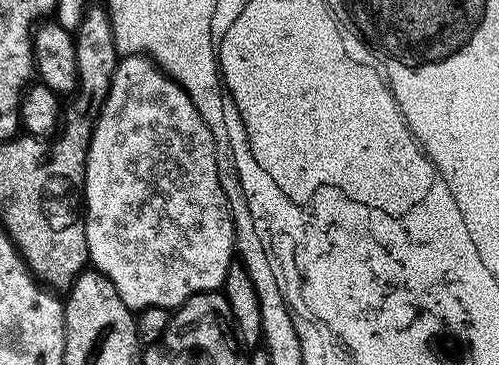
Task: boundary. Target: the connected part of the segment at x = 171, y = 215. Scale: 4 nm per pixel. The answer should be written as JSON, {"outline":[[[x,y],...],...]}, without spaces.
{"outline":[[[129,54],[121,57],[110,84],[110,92],[102,104],[99,116],[92,128],[92,139],[86,160],[84,177],[84,227],[86,244],[91,265],[112,281],[118,288],[118,296],[128,305],[129,310],[139,312],[151,306],[177,308],[183,305],[192,294],[204,291],[219,291],[226,280],[226,272],[234,265],[236,245],[236,225],[232,222],[232,209],[228,206],[226,192],[218,176],[216,141],[206,120],[190,100],[190,96],[173,78],[168,77],[151,58],[142,54]]]}

